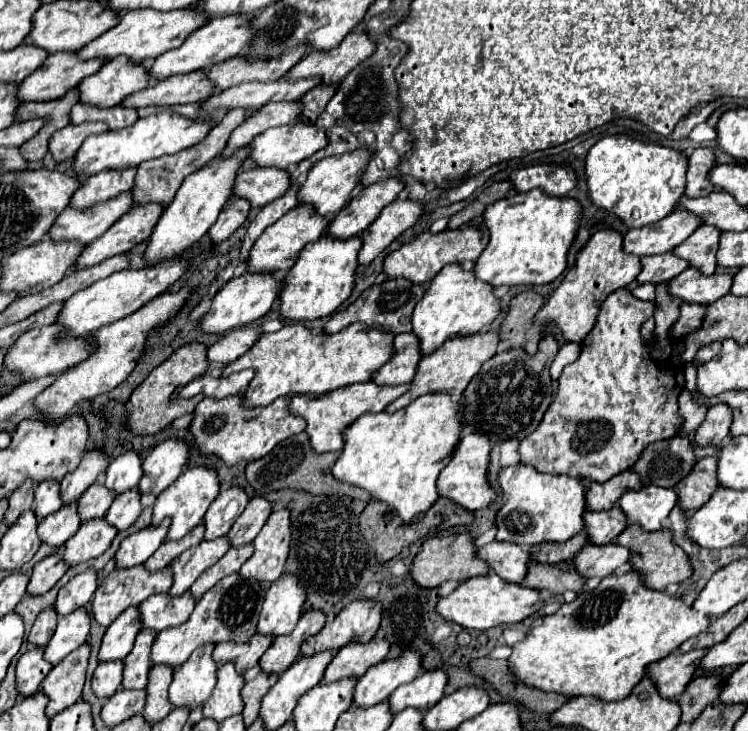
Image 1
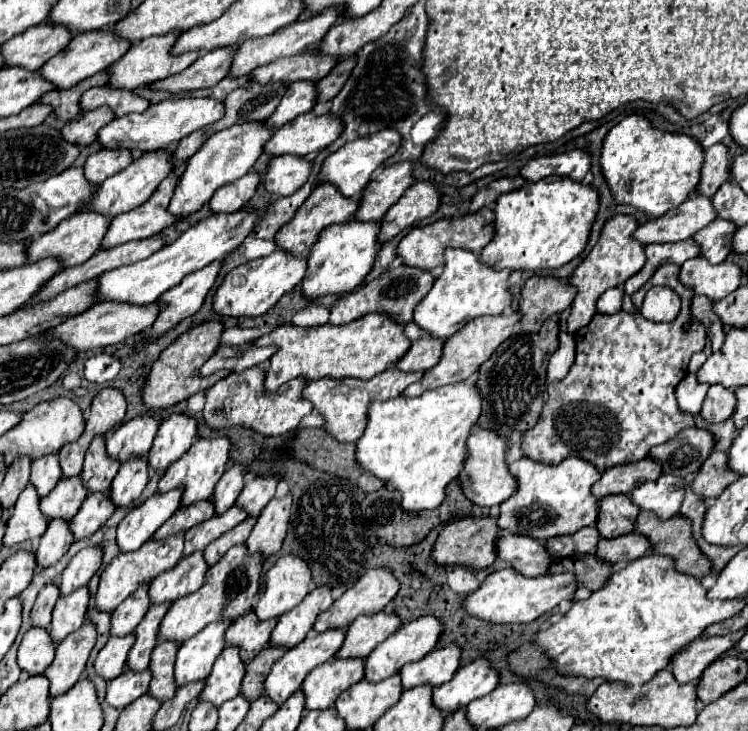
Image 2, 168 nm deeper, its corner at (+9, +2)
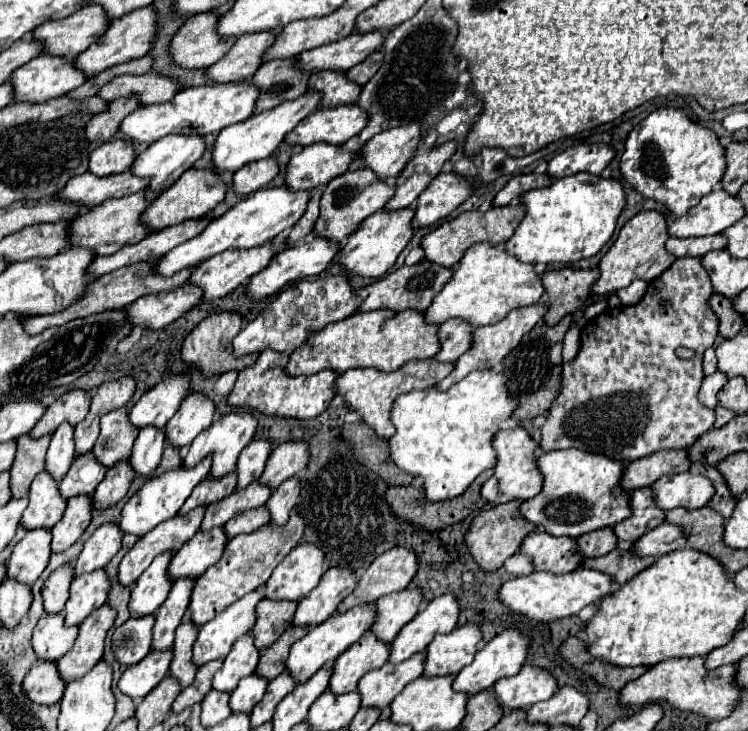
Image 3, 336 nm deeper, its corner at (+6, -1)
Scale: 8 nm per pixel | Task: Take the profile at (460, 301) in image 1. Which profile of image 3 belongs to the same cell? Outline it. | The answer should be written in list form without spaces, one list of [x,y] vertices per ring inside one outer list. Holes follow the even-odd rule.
[[[475,244],[467,248],[463,258],[455,266],[451,280],[425,310],[425,322],[443,324],[451,318],[459,318],[469,322],[473,328],[483,324],[495,324],[515,308],[537,304],[541,296],[543,286],[539,274],[535,274],[533,270],[533,264],[519,262],[515,256],[507,254],[503,246]]]

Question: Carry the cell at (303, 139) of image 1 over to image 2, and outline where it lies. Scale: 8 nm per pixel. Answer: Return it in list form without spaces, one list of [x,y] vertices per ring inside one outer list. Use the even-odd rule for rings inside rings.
[[[314,111],[298,115],[294,121],[276,129],[264,151],[272,155],[310,155],[334,143],[342,133],[342,119],[334,113],[316,115]]]

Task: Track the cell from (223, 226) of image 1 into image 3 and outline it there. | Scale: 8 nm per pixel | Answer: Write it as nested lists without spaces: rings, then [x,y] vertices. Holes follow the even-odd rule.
[[[273,158],[253,162],[253,166],[245,166],[245,170],[237,170],[237,174],[233,174],[233,192],[239,196],[249,196],[265,188],[277,172],[279,168]]]

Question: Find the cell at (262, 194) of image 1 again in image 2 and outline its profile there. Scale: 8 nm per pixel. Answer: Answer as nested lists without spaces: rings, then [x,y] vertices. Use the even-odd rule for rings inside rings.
[[[282,155],[274,157],[268,165],[266,173],[266,189],[270,193],[278,195],[292,195],[306,183],[312,171],[312,161],[306,157],[294,157],[294,155]]]

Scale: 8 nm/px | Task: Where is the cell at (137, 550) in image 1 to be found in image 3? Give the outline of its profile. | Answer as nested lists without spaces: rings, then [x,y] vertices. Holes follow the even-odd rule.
[[[205,458],[203,462],[199,462],[199,466],[195,466],[191,470],[185,470],[183,466],[179,466],[179,468],[171,470],[171,472],[161,474],[161,476],[149,478],[145,482],[145,486],[135,496],[131,496],[129,502],[123,506],[121,522],[119,522],[121,532],[141,538],[147,532],[151,532],[157,524],[173,518],[177,514],[177,510],[183,506],[183,502],[189,498],[193,488],[207,476],[207,472],[209,472],[209,458]]]

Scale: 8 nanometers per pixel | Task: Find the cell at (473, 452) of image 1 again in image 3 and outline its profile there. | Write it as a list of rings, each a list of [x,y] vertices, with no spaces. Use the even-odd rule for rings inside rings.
[[[521,426],[513,430],[499,430],[493,436],[491,446],[497,452],[497,464],[493,468],[495,474],[481,486],[481,496],[493,506],[513,502],[513,500],[529,500],[537,496],[541,490],[541,474],[537,474],[537,466],[533,458],[537,444],[531,440],[527,430],[523,430]]]

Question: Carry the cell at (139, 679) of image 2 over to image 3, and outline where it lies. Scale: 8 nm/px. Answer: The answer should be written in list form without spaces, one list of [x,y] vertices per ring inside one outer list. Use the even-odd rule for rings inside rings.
[[[149,652],[139,664],[133,664],[123,672],[117,684],[119,690],[133,700],[147,696],[167,676],[169,662],[171,652]]]

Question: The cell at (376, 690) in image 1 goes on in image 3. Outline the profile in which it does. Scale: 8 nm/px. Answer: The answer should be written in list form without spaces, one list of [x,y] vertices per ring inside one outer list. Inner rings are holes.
[[[441,596],[423,606],[417,616],[401,628],[397,638],[391,642],[389,662],[399,664],[409,660],[413,654],[425,652],[425,646],[437,634],[449,634],[457,626],[459,606],[453,596]]]

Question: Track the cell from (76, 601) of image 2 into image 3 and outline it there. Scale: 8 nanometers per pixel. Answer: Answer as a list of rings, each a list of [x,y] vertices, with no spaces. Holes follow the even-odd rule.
[[[105,570],[93,574],[81,574],[71,582],[69,600],[65,606],[65,626],[81,626],[81,622],[105,604],[109,592],[109,580]]]

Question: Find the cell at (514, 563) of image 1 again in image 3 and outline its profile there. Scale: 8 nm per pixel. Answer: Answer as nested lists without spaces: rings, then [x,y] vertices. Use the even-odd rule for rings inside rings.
[[[531,532],[523,542],[519,552],[533,562],[535,572],[565,574],[581,564],[581,554],[577,554],[573,538],[557,538],[545,532]]]

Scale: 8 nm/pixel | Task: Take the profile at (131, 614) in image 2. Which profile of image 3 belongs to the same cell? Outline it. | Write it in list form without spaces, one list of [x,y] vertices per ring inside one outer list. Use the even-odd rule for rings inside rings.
[[[161,554],[161,558],[155,558],[153,564],[135,582],[129,600],[131,618],[143,618],[147,614],[155,614],[155,610],[165,602],[171,590],[169,582],[165,582],[165,570],[171,558],[173,558],[171,554]]]

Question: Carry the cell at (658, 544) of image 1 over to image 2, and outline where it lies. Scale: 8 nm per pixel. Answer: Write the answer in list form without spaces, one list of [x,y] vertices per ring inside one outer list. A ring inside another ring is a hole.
[[[640,511],[636,531],[652,541],[654,553],[674,557],[678,571],[700,579],[712,571],[712,563],[696,545],[692,523],[684,515],[674,515],[672,519],[662,521],[650,511]]]

